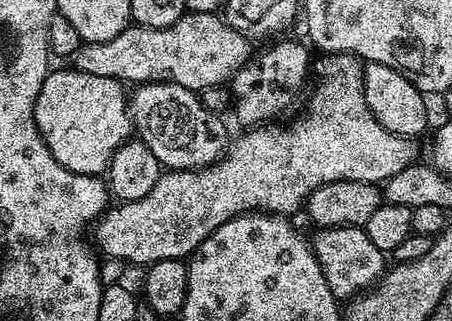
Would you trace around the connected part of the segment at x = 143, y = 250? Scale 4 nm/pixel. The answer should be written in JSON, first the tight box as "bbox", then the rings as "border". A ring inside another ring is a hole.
{"bbox":[93,53,419,267],"border":[[[328,53],[316,61],[318,77],[313,82],[314,94],[306,110],[291,125],[267,123],[247,128],[238,138],[229,142],[220,160],[202,169],[171,169],[163,172],[156,187],[144,195],[144,199],[124,201],[107,208],[93,226],[93,244],[103,258],[115,257],[118,261],[131,261],[134,265],[149,267],[164,259],[189,258],[197,253],[198,245],[224,223],[242,213],[272,213],[290,215],[303,208],[307,197],[316,187],[333,181],[368,181],[385,183],[397,172],[417,162],[419,142],[413,137],[401,137],[384,127],[372,115],[364,99],[360,78],[364,62],[350,53]]]}

